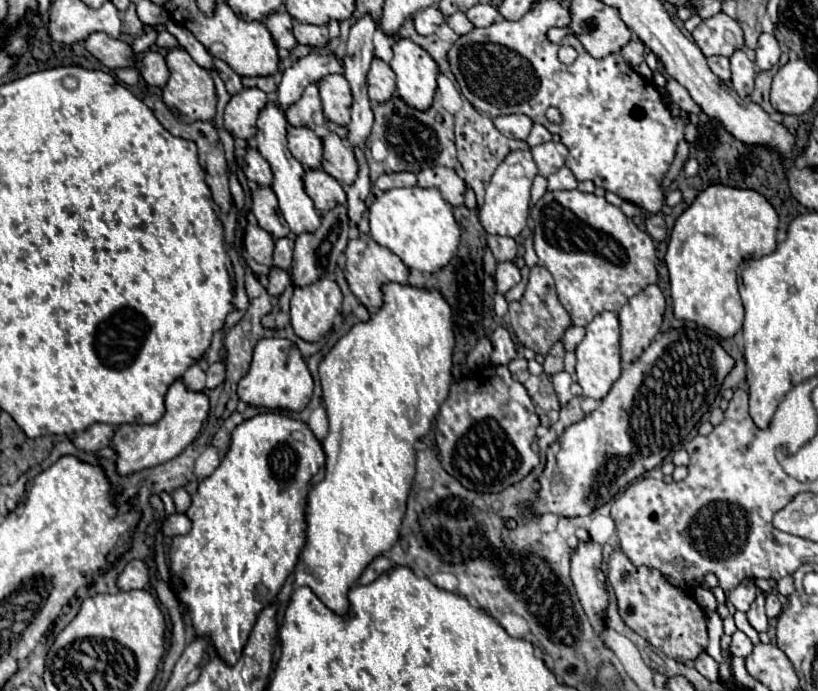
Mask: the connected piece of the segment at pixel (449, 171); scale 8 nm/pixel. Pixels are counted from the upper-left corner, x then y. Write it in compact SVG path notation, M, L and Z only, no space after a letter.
M433 166L433 168L425 168L417 174L419 186L421 188L431 188L437 186L443 194L443 198L451 204L451 206L459 206L463 204L463 194L465 194L465 182L457 176L457 172L453 168L447 166Z

